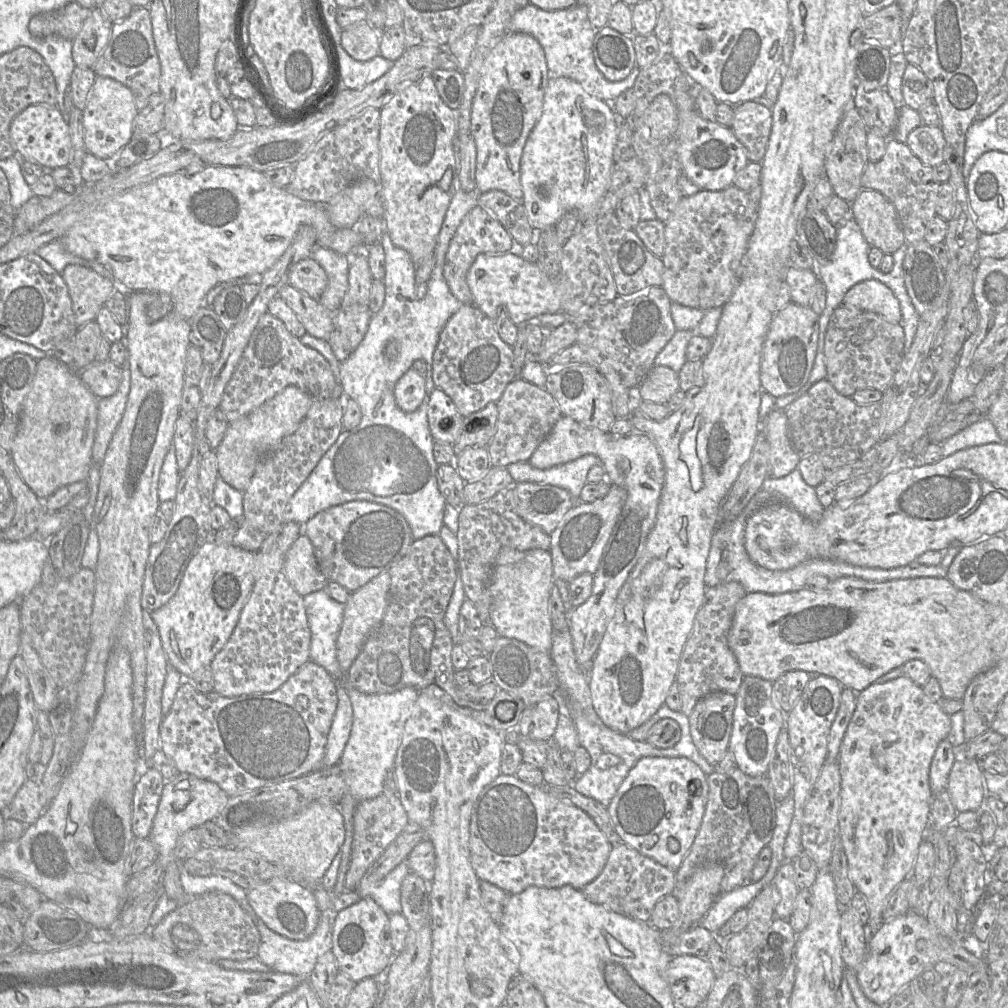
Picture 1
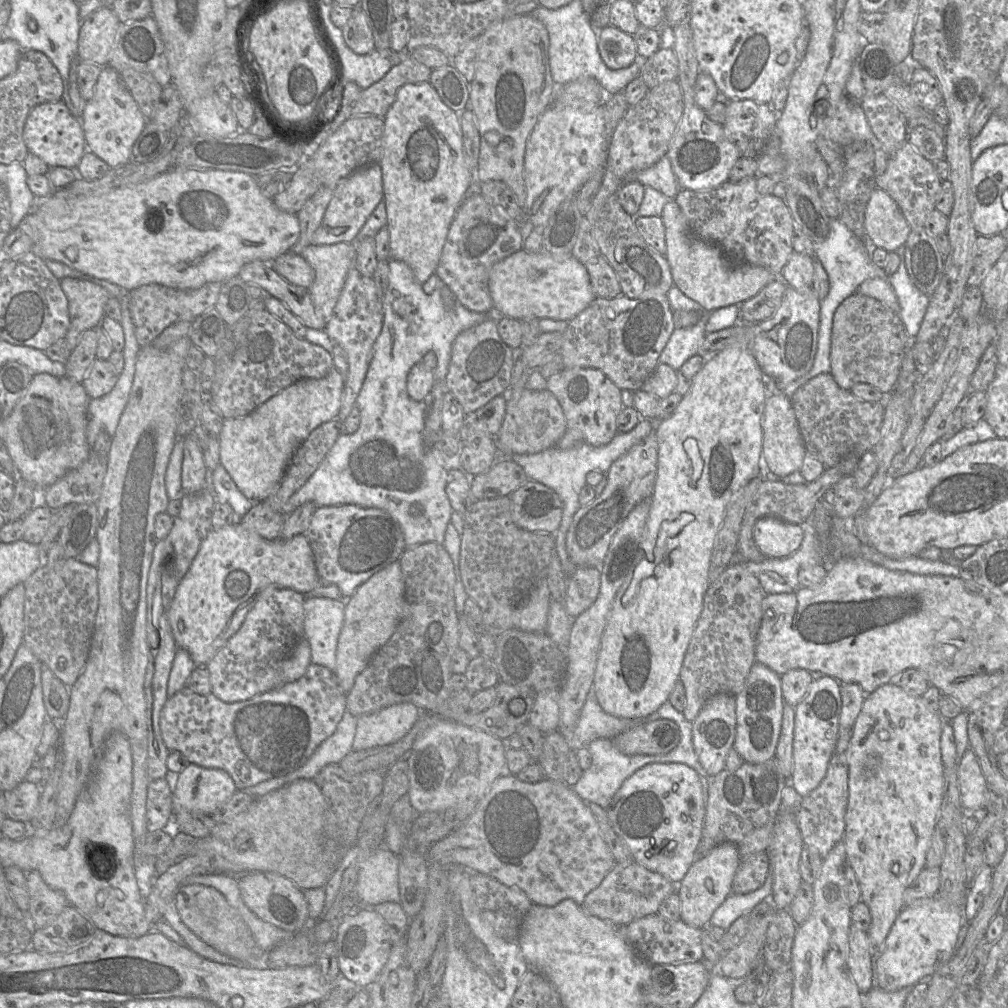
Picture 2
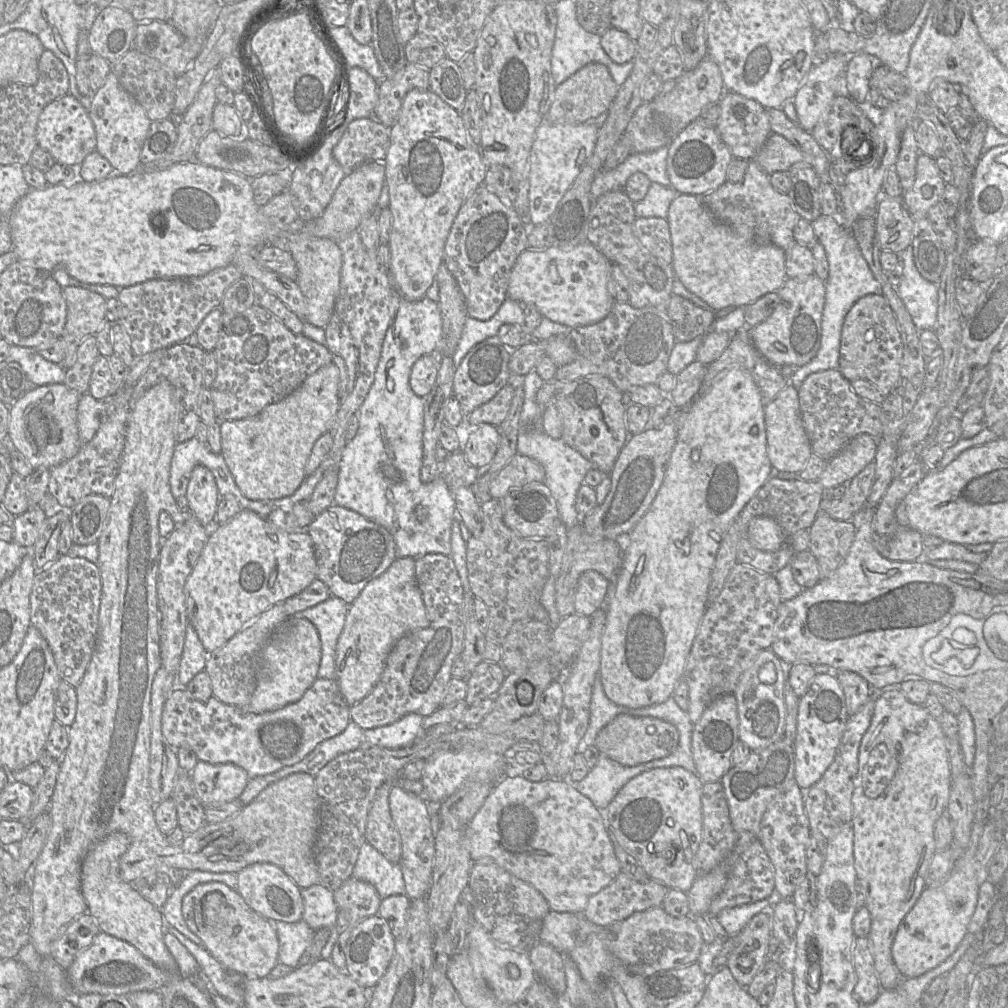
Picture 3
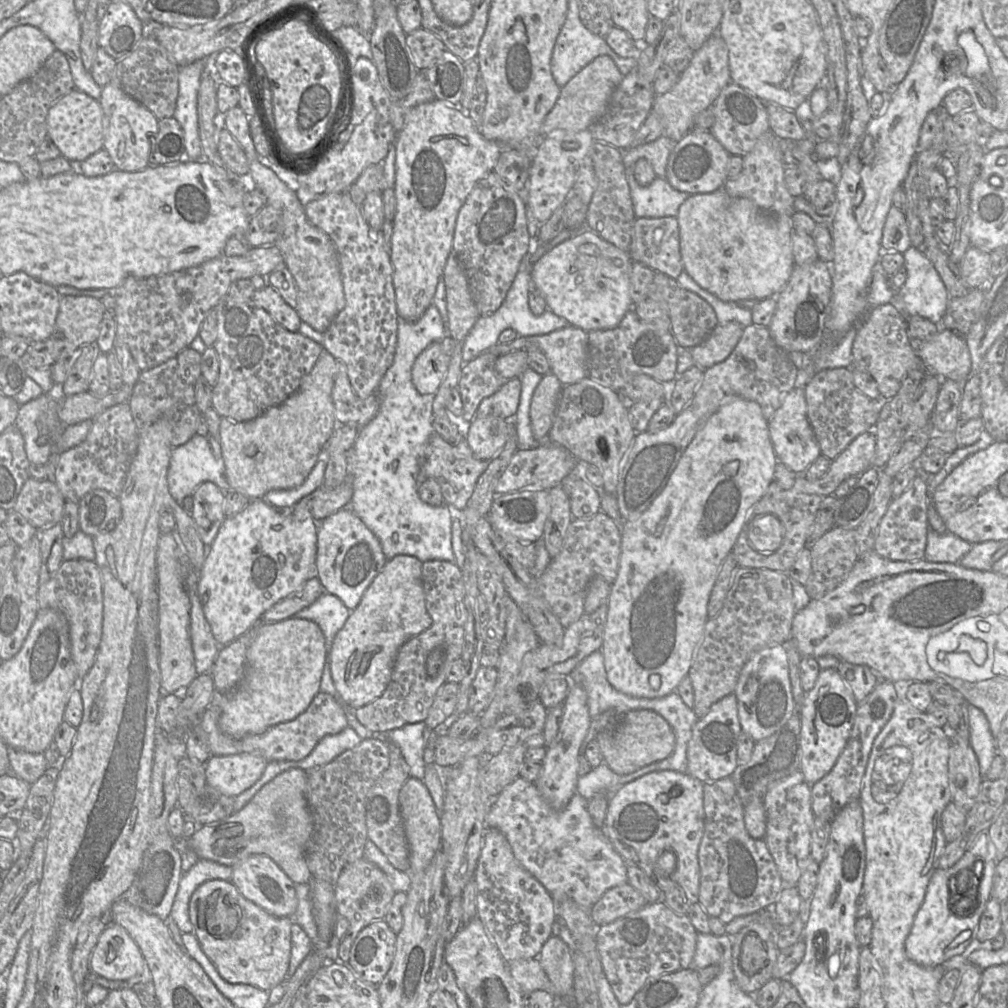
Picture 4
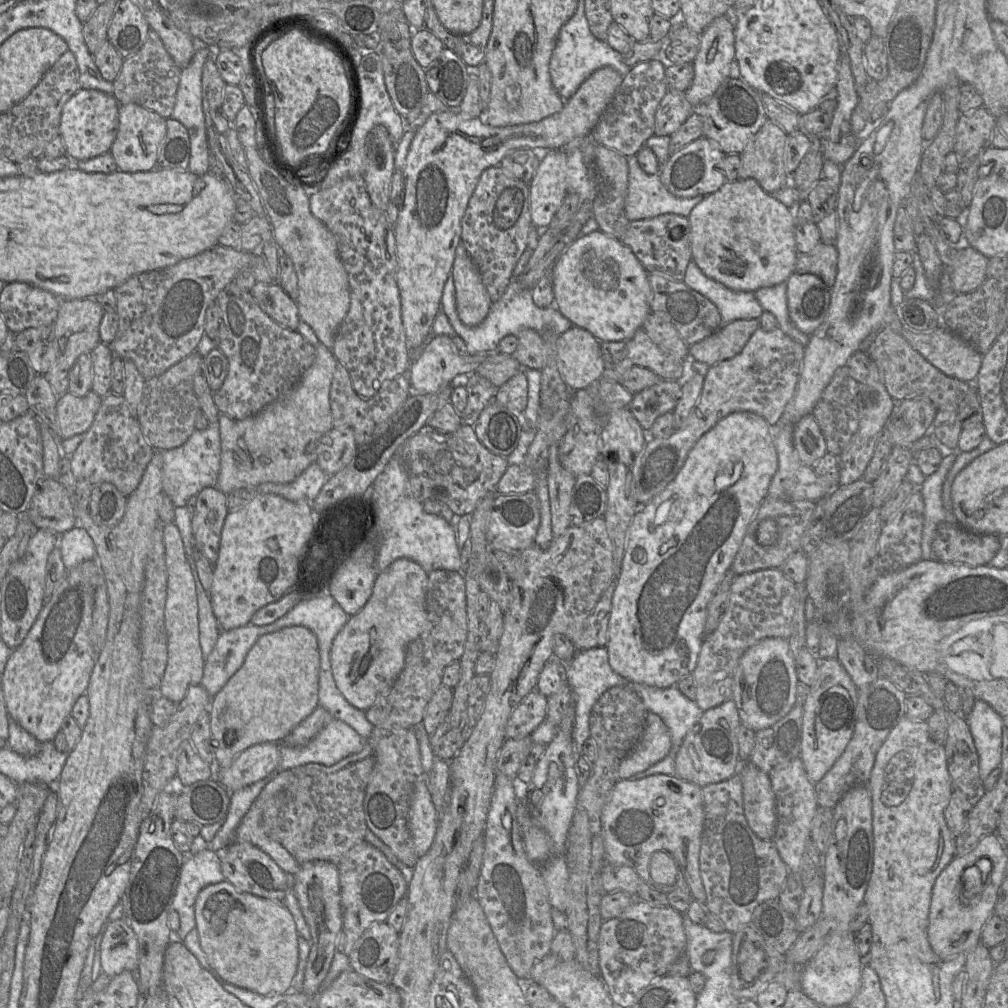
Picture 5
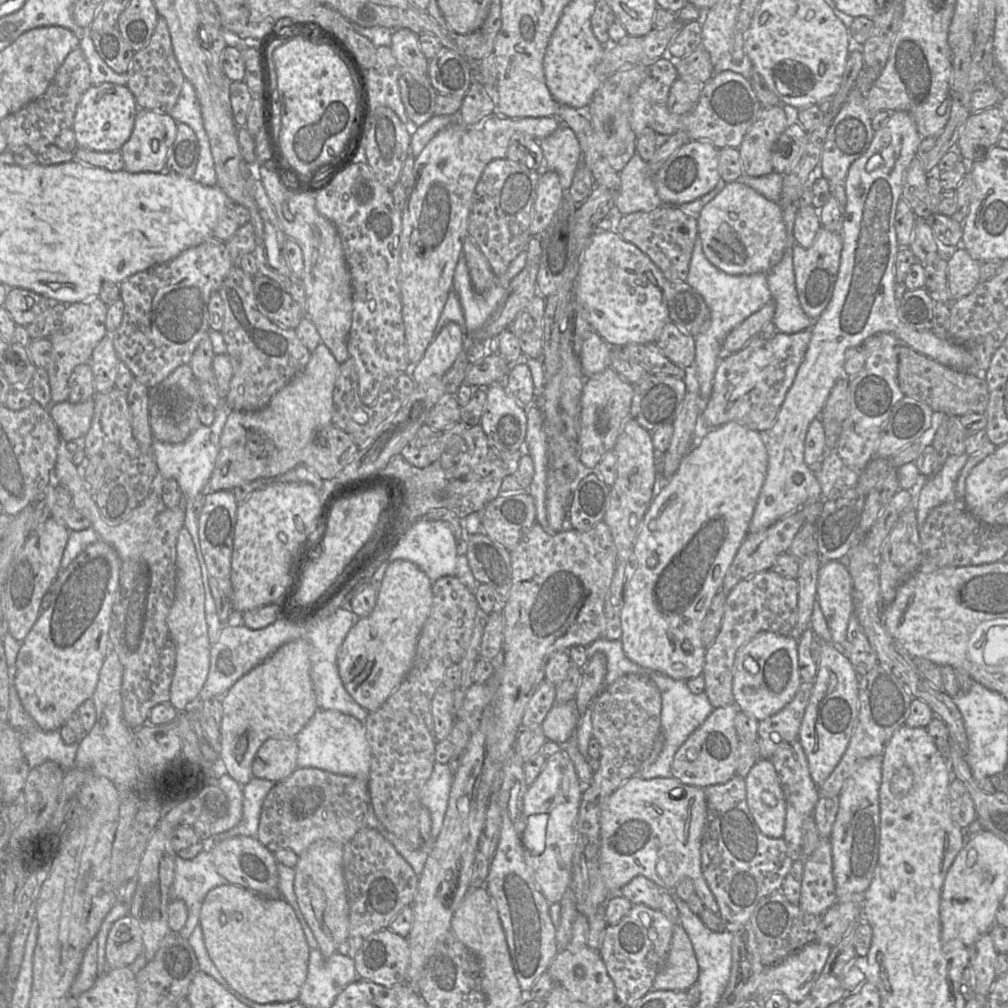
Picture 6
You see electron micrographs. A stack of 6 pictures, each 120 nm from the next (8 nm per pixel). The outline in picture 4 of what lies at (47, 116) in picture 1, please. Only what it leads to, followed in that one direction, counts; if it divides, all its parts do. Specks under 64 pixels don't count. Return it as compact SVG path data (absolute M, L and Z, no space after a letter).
M77 89L60 98L49 110L47 117L48 138L58 147L61 156L69 161L82 162L103 149L104 112L99 100Z

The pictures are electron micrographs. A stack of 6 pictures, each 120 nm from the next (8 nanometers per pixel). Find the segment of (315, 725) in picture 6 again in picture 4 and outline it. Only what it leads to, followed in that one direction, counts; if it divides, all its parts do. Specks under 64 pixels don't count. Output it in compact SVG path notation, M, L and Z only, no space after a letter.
M347 727L341 732L334 734L334 735L328 735L324 737L319 743L315 746L313 751L304 759L300 761L283 761L283 762L295 762L295 767L292 767L290 764L290 767L288 767L285 771L290 769L301 769L304 771L310 771L311 769L324 766L330 762L332 762L334 759L336 759L339 755L342 753L356 747L362 742L362 739L359 737L359 735L351 728Z

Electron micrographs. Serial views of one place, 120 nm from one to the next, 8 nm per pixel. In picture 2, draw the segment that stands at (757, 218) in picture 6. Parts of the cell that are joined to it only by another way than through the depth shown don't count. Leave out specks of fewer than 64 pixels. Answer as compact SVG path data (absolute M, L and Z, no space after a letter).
M674 199L666 203L661 218L665 226L665 257L673 283L685 296L708 312L730 305L741 305L778 276L761 266L734 264L717 245L692 235L687 219Z

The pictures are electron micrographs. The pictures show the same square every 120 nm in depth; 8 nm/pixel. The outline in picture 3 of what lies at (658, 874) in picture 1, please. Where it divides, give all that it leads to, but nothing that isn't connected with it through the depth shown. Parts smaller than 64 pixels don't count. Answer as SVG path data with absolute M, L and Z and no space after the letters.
M621 871L608 886L589 898L583 914L589 921L601 928L606 928L617 921L630 917L636 912L661 906L669 889L666 885L656 880L638 881Z

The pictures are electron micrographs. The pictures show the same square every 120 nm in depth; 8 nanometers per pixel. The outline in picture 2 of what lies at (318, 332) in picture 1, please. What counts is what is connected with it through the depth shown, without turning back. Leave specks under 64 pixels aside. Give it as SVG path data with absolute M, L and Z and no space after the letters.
M248 262L240 269L238 277L245 283L257 284L266 295L280 300L306 328L325 328L326 322L316 314L308 289L286 281L274 270L271 262Z

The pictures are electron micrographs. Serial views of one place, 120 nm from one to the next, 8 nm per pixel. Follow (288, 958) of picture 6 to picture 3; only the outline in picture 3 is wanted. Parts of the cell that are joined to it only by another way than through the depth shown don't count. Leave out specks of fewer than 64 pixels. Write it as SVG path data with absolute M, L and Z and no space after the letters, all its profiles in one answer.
M221 882L197 885L185 895L182 914L188 928L202 941L203 947L228 971L243 977L267 977L278 961L279 941L270 921L251 909L236 889Z

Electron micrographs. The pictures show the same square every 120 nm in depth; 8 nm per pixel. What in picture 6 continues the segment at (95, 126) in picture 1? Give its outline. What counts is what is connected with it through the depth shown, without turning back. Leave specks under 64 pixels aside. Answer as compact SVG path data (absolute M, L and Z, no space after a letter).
M139 109L129 139L123 144L120 153L124 160L124 170L130 173L165 171L169 148L177 135L177 122L165 112Z

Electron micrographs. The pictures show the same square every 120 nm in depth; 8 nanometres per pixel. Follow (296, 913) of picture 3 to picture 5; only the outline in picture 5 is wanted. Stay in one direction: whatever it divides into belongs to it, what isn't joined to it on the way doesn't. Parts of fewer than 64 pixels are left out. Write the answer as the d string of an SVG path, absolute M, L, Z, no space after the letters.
M232 842L217 853L221 860L225 880L231 883L235 889L258 897L283 902L287 889L286 873L265 852L249 842Z

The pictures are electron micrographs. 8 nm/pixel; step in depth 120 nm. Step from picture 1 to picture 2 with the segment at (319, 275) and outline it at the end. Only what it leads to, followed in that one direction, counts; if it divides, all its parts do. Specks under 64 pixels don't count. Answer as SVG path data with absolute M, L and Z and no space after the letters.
M287 251L272 263L274 270L289 283L309 289L314 281L314 270L299 254Z

